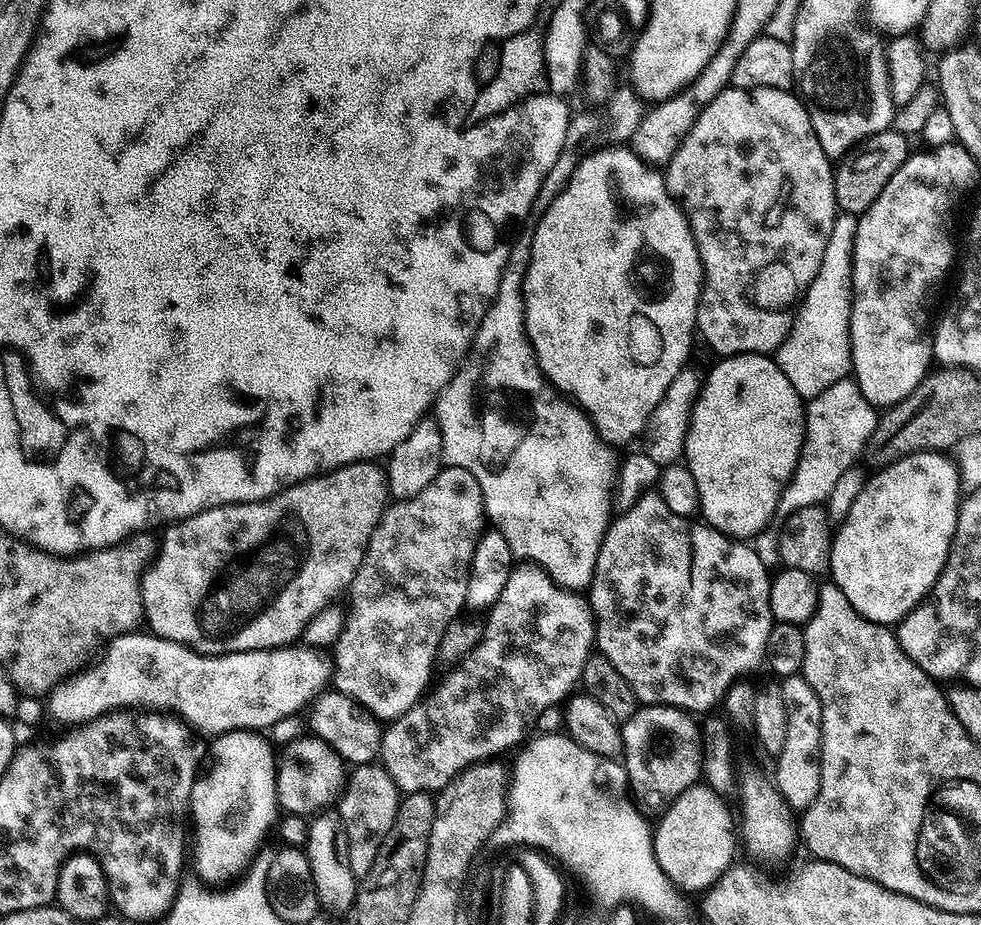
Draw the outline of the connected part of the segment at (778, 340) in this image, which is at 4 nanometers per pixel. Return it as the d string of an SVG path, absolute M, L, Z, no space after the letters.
M726 87L722 90L722 94L718 94L718 98L714 98L714 102L710 102L698 114L694 126L690 126L690 134L684 136L678 150L670 158L663 178L668 192L676 199L676 203L688 220L702 262L704 287L700 289L700 301L696 311L699 339L701 336L720 358L741 356L747 352L775 353L792 329L793 313L787 312L787 308L791 309L803 297L814 274L818 274L818 266L822 266L822 254L826 254L826 242L830 242L830 230L834 230L834 222L838 215L834 194L834 164L822 150L822 142L818 142L818 134L814 134L808 107L795 91L786 88Z

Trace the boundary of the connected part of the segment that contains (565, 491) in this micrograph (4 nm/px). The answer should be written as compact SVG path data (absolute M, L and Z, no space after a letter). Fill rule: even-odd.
M524 231L515 237L504 267L504 273L500 279L496 299L492 301L492 305L488 307L488 313L482 318L464 363L456 369L452 381L440 391L440 396L436 399L434 419L436 425L440 427L443 463L450 468L470 470L470 474L474 474L474 478L478 478L478 486L482 490L487 519L490 521L491 527L500 532L502 538L506 538L506 542L510 542L513 557L520 562L535 564L562 588L584 590L591 585L594 566L598 562L598 550L602 546L602 538L614 516L613 493L614 485L617 482L618 458L616 460L615 454L612 453L614 451L613 445L603 439L600 432L597 431L596 425L592 423L592 419L588 417L588 413L579 404L552 387L552 383L544 377L544 371L538 366L535 354L532 353L532 344L528 341L528 335L524 329L524 275L530 262L532 234L531 231Z

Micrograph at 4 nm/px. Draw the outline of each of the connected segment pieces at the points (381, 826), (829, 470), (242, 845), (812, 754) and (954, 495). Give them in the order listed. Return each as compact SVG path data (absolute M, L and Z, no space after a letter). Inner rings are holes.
M379 763L357 764L347 773L344 791L338 801L338 811L348 843L350 870L357 878L370 874L374 858L378 858L380 851L386 847L401 799L400 789Z
M852 378L834 382L834 386L829 386L827 390L822 390L822 394L807 401L804 445L792 479L780 495L779 515L785 517L794 510L802 510L802 506L824 504L837 485L838 478L859 461L859 456L865 455L866 445L872 439L877 419L877 409L866 402L866 398L862 398L862 390Z
M256 730L226 732L222 736L215 737L211 744L212 765L208 768L208 776L201 775L192 787L190 828L191 831L192 828L196 831L197 873L195 872L195 875L205 885L224 886L247 873L250 865L257 859L256 851L259 850L260 843L267 838L271 828L273 831L277 823L276 765L278 756L275 751L272 753L273 741Z
M803 675L785 676L779 681L782 706L786 708L786 743L780 755L775 757L774 783L793 810L808 808L820 789L820 739L822 738L822 708L818 696L804 680Z
M943 451L911 452L892 464L885 464L869 475L850 512L839 522L832 537L828 572L831 583L846 594L850 606L870 622L895 626L907 612L927 596L941 569L954 538L956 519L960 513L962 476L947 460Z

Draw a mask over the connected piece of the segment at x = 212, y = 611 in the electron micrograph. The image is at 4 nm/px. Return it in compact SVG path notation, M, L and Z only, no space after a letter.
M360 460L356 464L347 464L334 468L331 472L322 472L319 476L311 476L308 480L298 482L294 486L284 488L277 496L269 500L259 500L249 504L227 504L211 508L205 512L194 514L185 520L175 521L163 529L164 540L159 541L158 555L148 565L140 578L144 618L151 635L160 636L163 640L173 640L182 646L192 648L201 656L225 656L231 652L249 652L263 648L282 648L299 641L304 635L306 626L314 618L314 614L322 611L326 605L337 599L343 588L353 587L358 566L362 566L362 558L366 554L366 546L384 516L384 510L390 503L388 492L388 474L379 463Z

